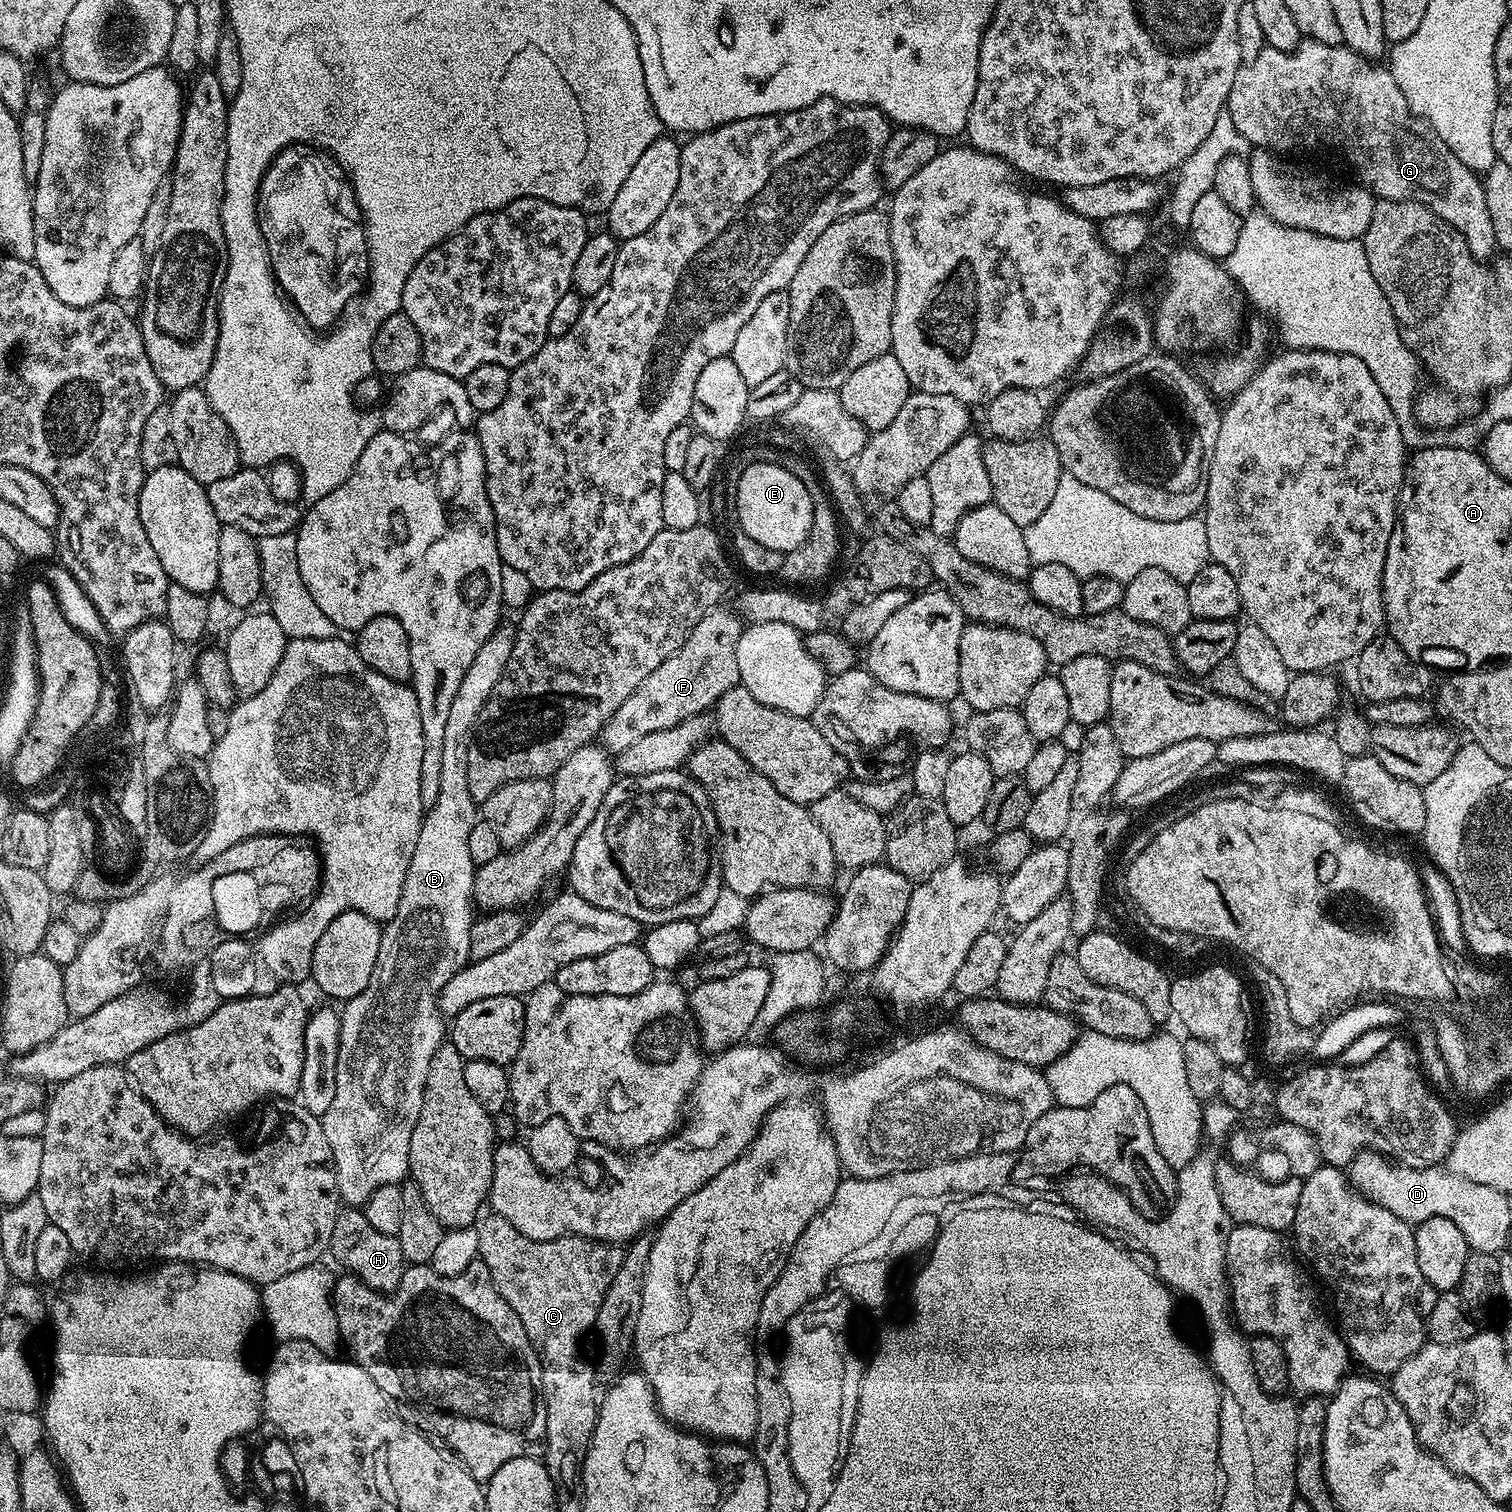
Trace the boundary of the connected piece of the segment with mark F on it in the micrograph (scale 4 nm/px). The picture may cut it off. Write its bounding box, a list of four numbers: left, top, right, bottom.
[598,607,746,754]

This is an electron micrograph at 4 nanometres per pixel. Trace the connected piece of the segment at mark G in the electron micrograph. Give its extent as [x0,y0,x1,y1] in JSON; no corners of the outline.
[1226,38,1497,262]

